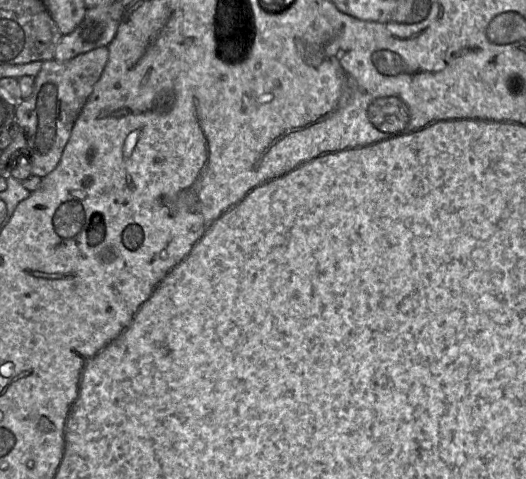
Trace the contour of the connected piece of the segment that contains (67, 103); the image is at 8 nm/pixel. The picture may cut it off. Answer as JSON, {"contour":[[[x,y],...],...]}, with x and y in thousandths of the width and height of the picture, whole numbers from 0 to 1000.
{"contour":[[[188,98],[125,127],[82,127],[57,203],[34,209],[29,253],[48,280],[59,363],[86,370],[110,344],[139,261],[205,127],[205,100]]]}

